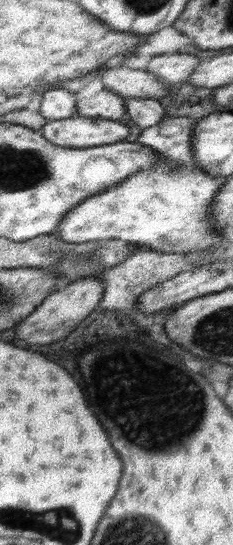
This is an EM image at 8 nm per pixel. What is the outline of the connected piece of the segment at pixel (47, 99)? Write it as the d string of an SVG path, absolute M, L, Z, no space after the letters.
M55 88L41 94L39 113L47 122L77 115L77 95L73 91Z

